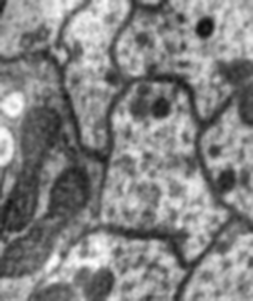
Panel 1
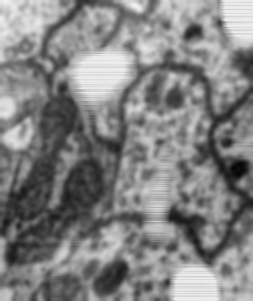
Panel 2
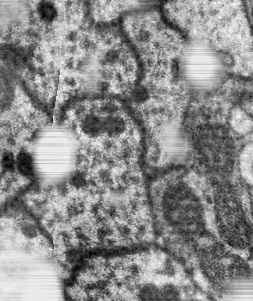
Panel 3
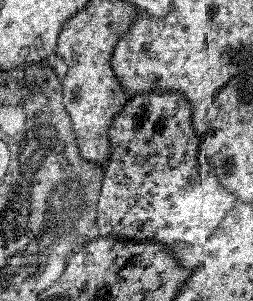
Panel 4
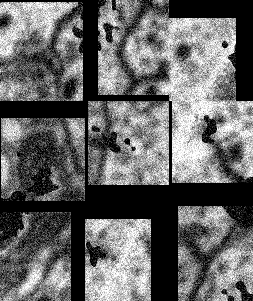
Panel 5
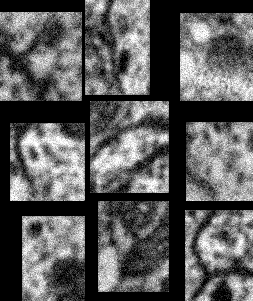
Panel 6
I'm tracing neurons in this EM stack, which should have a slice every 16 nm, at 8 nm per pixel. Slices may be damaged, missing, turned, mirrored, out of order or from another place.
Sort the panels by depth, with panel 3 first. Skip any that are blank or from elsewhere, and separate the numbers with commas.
3, 1, 2, 4, 5, 6

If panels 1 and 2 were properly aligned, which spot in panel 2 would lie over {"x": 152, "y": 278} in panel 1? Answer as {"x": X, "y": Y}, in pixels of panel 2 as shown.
{"x": 171, "y": 263}

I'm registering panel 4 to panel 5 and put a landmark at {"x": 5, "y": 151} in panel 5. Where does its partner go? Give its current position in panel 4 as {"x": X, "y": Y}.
{"x": 5, "y": 141}

